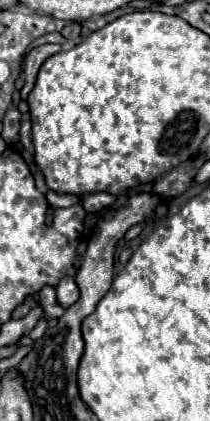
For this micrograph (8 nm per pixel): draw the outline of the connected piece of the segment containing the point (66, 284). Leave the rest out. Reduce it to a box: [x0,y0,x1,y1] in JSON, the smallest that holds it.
[57,277,79,307]

